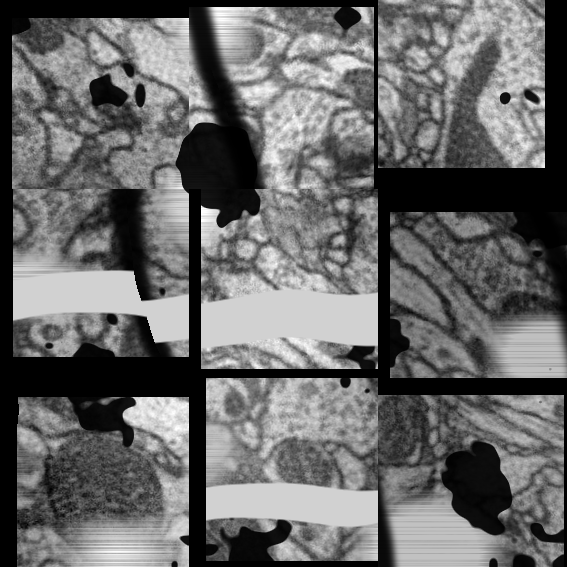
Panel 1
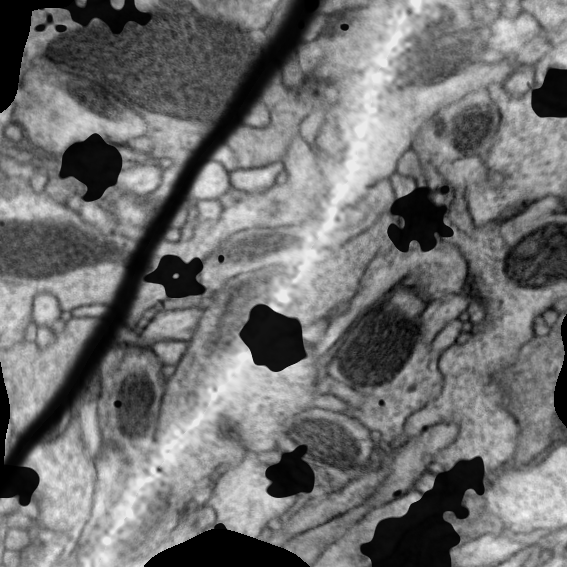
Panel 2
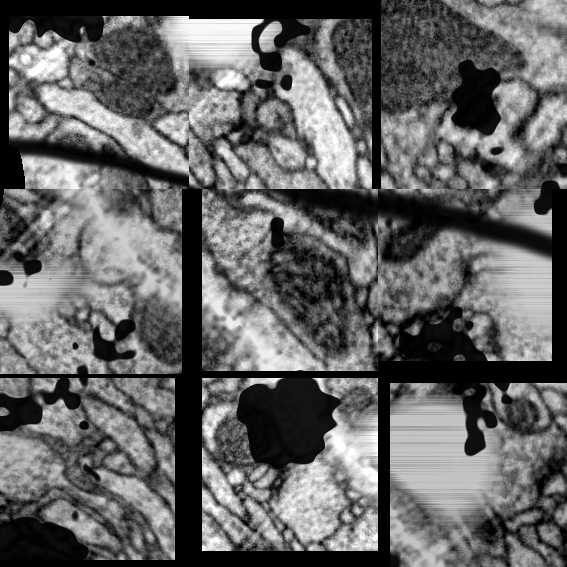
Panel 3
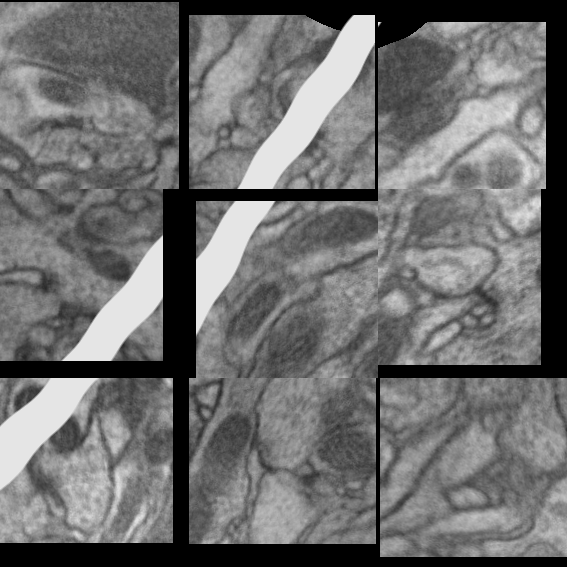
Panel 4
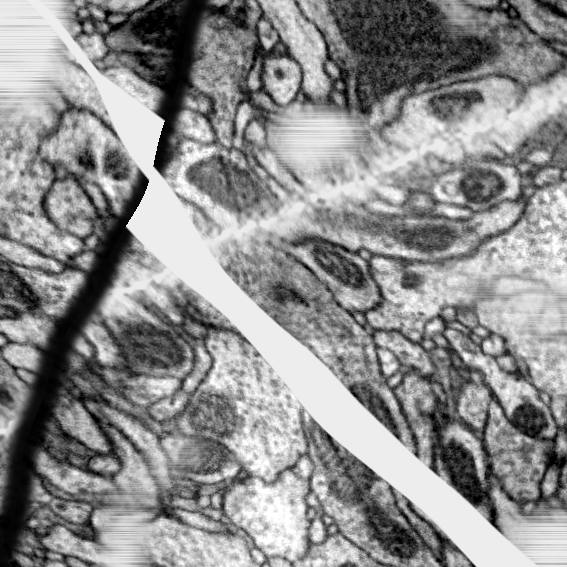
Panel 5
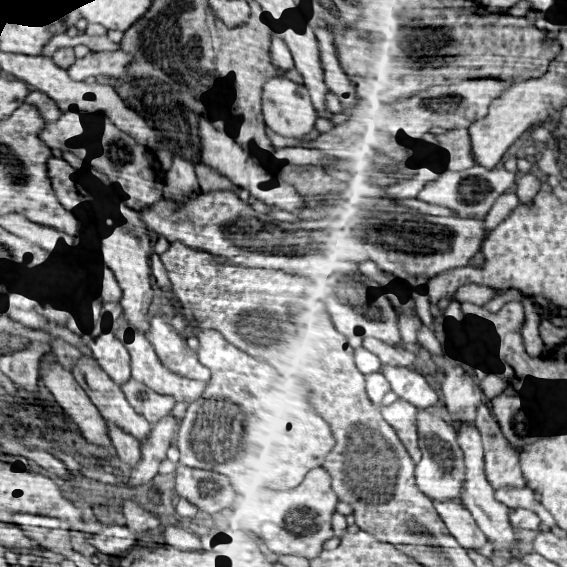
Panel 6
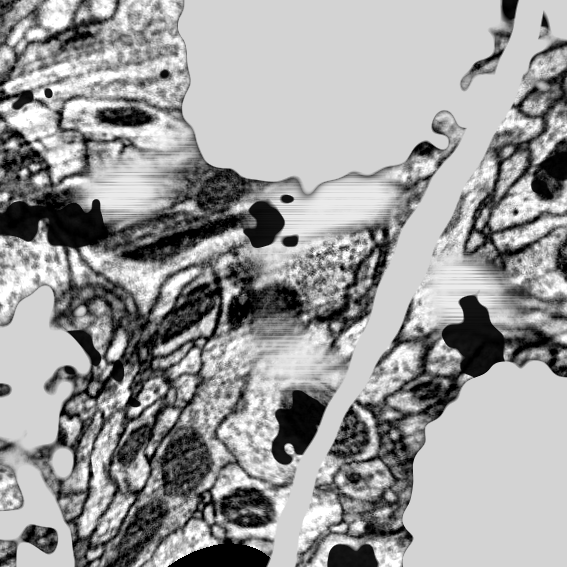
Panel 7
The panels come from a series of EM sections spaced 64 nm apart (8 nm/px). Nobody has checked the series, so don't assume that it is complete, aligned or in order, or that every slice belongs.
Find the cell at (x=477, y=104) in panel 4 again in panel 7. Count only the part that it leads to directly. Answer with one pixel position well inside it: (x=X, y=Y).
(x=544, y=68)

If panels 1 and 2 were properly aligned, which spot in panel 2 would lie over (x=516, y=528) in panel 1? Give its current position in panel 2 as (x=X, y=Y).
(x=182, y=511)

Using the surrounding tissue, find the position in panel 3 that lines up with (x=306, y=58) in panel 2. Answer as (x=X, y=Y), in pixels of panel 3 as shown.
(x=227, y=104)

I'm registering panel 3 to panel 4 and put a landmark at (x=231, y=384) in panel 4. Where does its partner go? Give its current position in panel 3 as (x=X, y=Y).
(x=365, y=362)

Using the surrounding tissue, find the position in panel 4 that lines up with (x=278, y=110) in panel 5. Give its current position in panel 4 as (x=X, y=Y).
(x=254, y=138)

